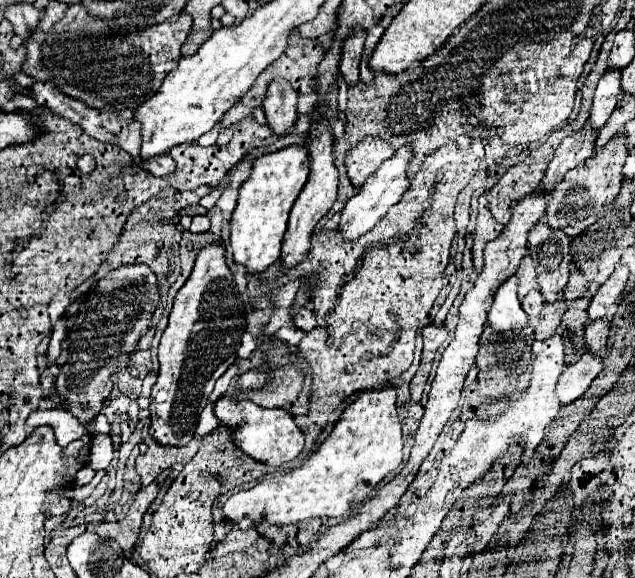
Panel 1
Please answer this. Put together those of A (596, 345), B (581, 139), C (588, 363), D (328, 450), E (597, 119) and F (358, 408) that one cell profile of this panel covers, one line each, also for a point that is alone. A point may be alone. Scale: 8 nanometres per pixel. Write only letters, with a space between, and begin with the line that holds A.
A
B
C
D F
E

